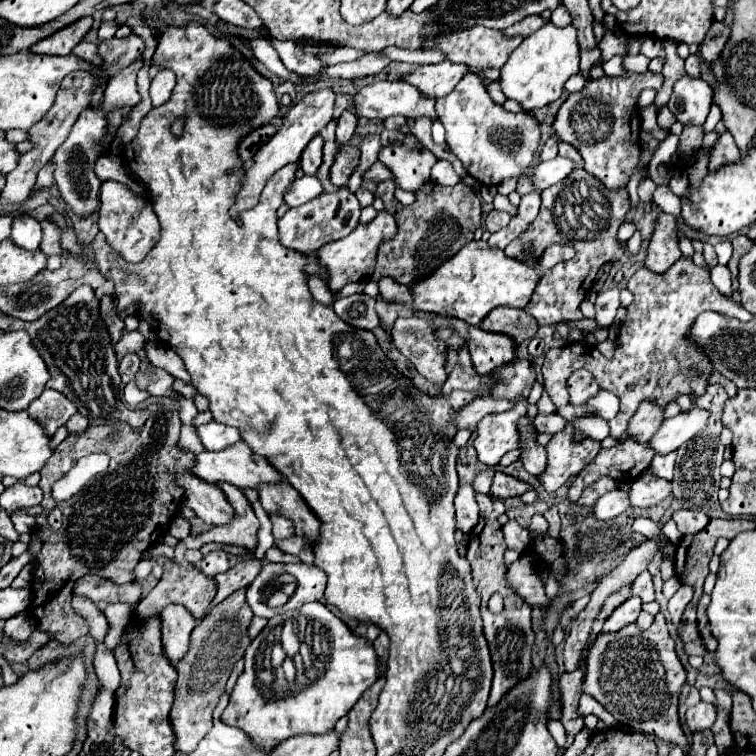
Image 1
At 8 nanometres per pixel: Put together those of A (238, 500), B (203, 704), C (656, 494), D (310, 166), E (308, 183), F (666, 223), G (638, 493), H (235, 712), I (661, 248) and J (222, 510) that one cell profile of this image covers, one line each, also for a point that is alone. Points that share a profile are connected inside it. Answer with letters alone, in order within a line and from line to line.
A
B
C G
D
E
F I
H
J

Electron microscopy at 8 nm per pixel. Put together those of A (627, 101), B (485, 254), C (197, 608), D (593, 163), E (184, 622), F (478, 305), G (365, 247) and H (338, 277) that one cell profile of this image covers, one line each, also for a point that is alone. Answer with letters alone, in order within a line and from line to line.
A D
B F
C
E
G H

